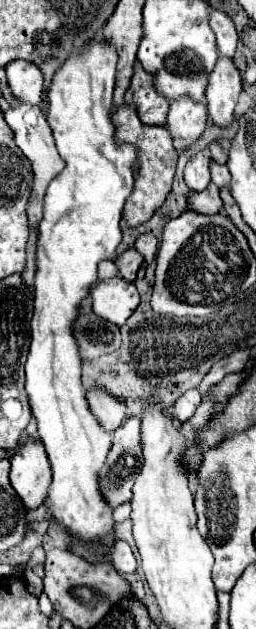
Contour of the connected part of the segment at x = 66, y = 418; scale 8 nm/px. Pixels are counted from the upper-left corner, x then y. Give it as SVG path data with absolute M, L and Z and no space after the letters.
M102 39L96 41L96 43L88 43L84 45L80 51L74 51L70 55L70 59L62 65L62 69L56 73L56 77L52 79L52 85L50 85L50 91L48 91L48 121L50 121L50 127L52 127L52 133L54 133L54 139L56 139L56 147L58 147L58 153L60 157L66 161L66 167L64 171L52 179L52 183L48 185L46 189L46 197L44 197L44 217L40 221L40 235L38 235L38 251L36 251L36 279L34 279L34 317L32 317L32 345L30 345L30 351L28 351L28 361L26 361L26 393L28 393L28 399L30 399L30 407L32 407L32 415L38 419L38 435L44 443L44 449L46 449L46 455L50 459L50 465L52 465L52 475L54 475L54 481L50 485L50 491L48 491L48 499L50 499L50 505L52 505L52 515L56 519L60 519L68 529L70 529L70 535L76 537L76 539L82 539L82 541L92 541L92 539L100 539L104 535L108 535L112 529L114 529L114 519L112 519L112 507L108 507L108 503L104 501L102 493L98 491L98 481L96 481L96 473L100 471L100 467L104 465L106 461L106 455L108 455L108 449L112 445L112 437L108 433L104 433L104 429L100 429L100 423L96 421L96 417L90 413L88 409L88 403L86 403L86 389L82 387L82 381L80 381L80 365L82 365L82 359L78 355L78 345L72 337L72 325L76 321L76 315L78 315L78 305L80 301L90 293L92 285L98 281L98 263L100 261L106 261L106 259L112 259L120 239L122 239L122 233L120 233L120 219L122 219L122 207L126 203L126 197L130 195L132 191L132 183L134 183L134 177L132 177L132 165L134 165L134 159L136 159L136 147L134 145L116 145L114 141L114 123L110 119L110 105L112 105L112 91L114 91L114 75L116 75L116 51L106 45Z

